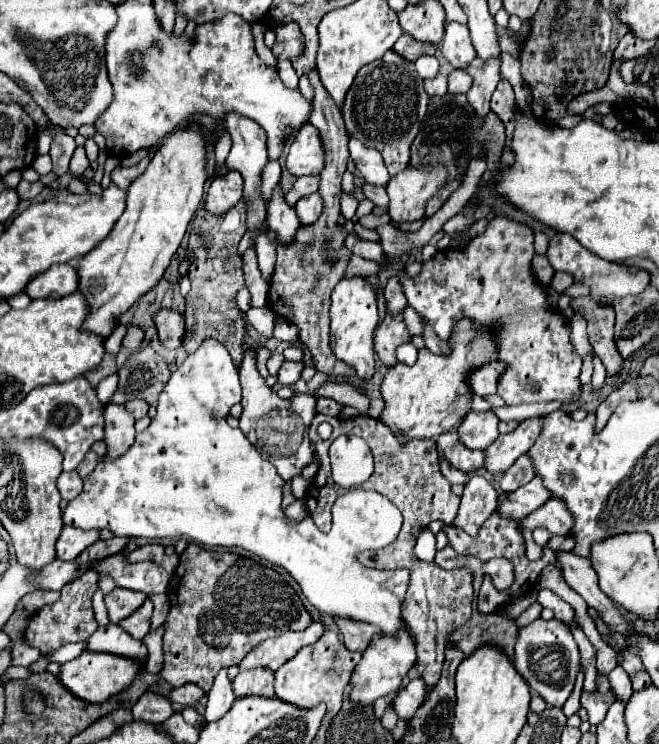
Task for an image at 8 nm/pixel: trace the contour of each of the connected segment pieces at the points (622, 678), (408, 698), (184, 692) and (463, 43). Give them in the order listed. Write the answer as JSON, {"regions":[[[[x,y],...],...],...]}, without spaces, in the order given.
{"regions":[[[[617,666],[609,672],[609,684],[611,684],[611,690],[615,694],[615,700],[621,700],[623,704],[627,704],[633,690],[631,690],[631,680],[621,666]]],[[[411,680],[407,688],[403,688],[393,700],[397,716],[409,720],[415,714],[415,710],[425,702],[425,694],[427,694],[427,684],[423,680]]],[[[185,684],[185,686],[173,688],[169,692],[169,700],[179,704],[179,706],[191,706],[191,704],[199,702],[203,696],[205,696],[205,692],[199,686],[195,686],[195,684]]],[[[447,22],[445,36],[443,36],[443,42],[439,44],[439,50],[449,60],[449,64],[457,70],[467,70],[467,66],[477,56],[475,48],[471,46],[467,26],[459,22]]]]}

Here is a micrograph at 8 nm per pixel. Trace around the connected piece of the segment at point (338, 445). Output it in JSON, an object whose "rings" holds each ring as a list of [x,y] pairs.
{"rings":[[[343,434],[333,440],[329,456],[333,479],[341,488],[359,486],[373,474],[371,450],[367,442],[355,434]]]}

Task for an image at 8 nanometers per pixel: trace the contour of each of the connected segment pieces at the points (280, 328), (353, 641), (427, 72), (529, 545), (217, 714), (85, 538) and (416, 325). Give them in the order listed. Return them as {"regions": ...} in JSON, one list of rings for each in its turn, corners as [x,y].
{"regions":[[[[275,318],[275,330],[273,336],[277,340],[285,340],[285,342],[297,342],[299,340],[299,328],[295,324],[289,324],[283,318]]],[[[335,618],[335,624],[339,628],[341,638],[345,638],[347,650],[355,650],[355,652],[363,652],[367,648],[367,642],[371,640],[371,636],[375,632],[379,632],[379,630],[375,630],[373,624],[347,620],[347,618]]],[[[421,56],[417,62],[415,62],[415,68],[419,72],[419,76],[423,80],[427,78],[435,78],[437,76],[437,70],[439,70],[439,60],[435,56]]],[[[522,530],[522,535],[525,540],[526,556],[529,560],[537,560],[542,556],[542,547],[536,544],[532,537],[532,532]]],[[[227,670],[215,678],[215,684],[207,696],[207,706],[205,706],[205,722],[217,722],[223,718],[229,710],[229,706],[235,702],[235,694],[231,694],[231,680],[227,678]]],[[[65,526],[57,538],[57,560],[75,560],[85,548],[89,548],[99,538],[97,530],[75,530]]],[[[406,306],[403,309],[403,316],[405,324],[412,335],[421,336],[422,335],[422,318],[417,314],[417,312],[410,306]]]]}

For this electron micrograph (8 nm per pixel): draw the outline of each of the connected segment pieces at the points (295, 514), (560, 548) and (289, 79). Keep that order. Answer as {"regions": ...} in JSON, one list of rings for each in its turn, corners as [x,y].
{"regions":[[[[295,500],[293,504],[289,504],[285,510],[285,516],[289,516],[291,520],[301,520],[307,516],[307,508],[305,508],[305,502],[303,500]]],[[[551,536],[547,548],[551,548],[553,552],[569,552],[573,544],[575,542],[571,542],[571,536]]],[[[281,60],[281,62],[277,64],[277,72],[279,72],[281,80],[283,80],[287,86],[297,86],[297,74],[295,74],[295,70],[293,70],[293,66],[291,66],[289,60]]]]}

